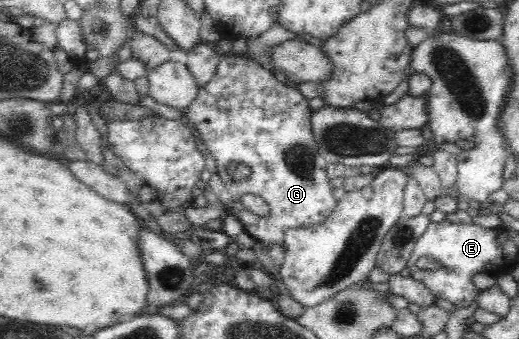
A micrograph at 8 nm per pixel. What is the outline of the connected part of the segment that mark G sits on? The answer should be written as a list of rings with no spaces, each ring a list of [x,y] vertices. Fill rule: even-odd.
[[[232,53],[220,59],[215,76],[198,90],[195,100],[186,110],[189,124],[206,145],[209,156],[216,160],[218,174],[231,194],[232,214],[243,224],[244,232],[266,245],[273,242],[283,244],[286,230],[323,222],[336,205],[325,171],[328,162],[319,154],[313,134],[313,109],[308,100],[309,98],[301,93],[300,86],[287,83],[274,70],[266,70],[255,61],[243,55],[237,57]],[[231,165],[249,167],[249,176],[241,180],[232,178],[228,171]],[[246,194],[255,194],[260,199],[263,206],[260,213],[247,210],[242,205],[241,198]]]

